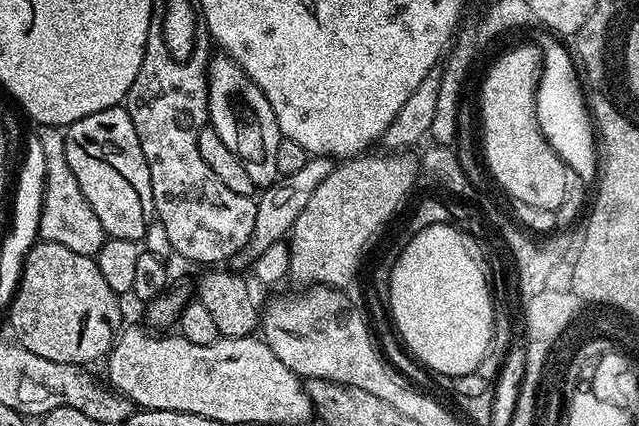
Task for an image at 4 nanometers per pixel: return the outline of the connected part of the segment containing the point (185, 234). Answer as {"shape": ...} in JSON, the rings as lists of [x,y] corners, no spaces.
{"shape":[[[205,31],[195,66],[186,69],[171,62],[162,40],[148,36],[143,64],[127,91],[125,106],[149,165],[155,214],[158,222],[163,222],[162,234],[169,240],[174,254],[191,263],[223,265],[226,259],[234,260],[251,240],[255,199],[225,189],[213,169],[205,165],[201,149],[197,149],[201,129],[208,122],[207,64],[213,58],[211,47],[212,37]]]}

